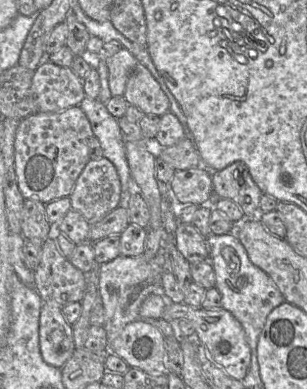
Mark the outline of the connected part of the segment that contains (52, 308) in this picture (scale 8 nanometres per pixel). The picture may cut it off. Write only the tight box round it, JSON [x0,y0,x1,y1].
[39,302,74,368]

